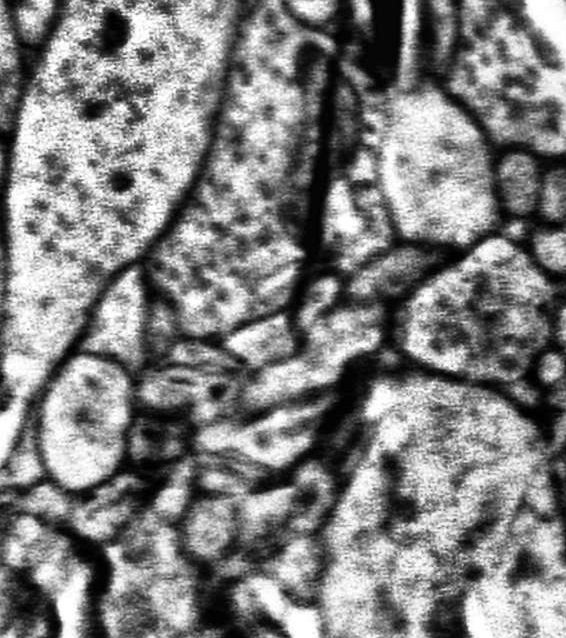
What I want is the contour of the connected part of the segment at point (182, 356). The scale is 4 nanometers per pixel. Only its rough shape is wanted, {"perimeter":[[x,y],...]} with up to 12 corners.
{"perimeter":[[176,341],[138,383],[152,411],[223,420],[242,383],[212,341]]}

